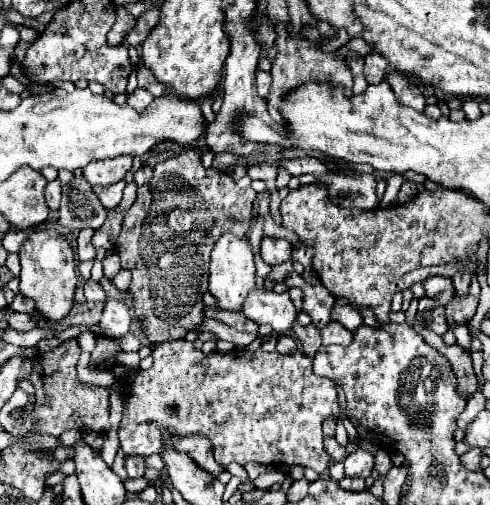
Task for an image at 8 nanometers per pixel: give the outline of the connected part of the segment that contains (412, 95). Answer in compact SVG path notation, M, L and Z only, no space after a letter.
M395 70L387 72L385 80L391 84L391 88L393 88L399 104L423 112L425 98L423 98L423 94L421 94L421 90L419 90L419 86L415 82L411 82L407 76L403 76L403 74L395 72Z

